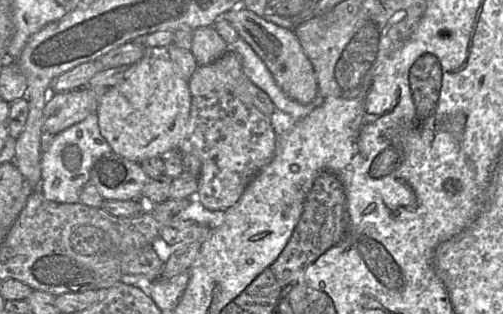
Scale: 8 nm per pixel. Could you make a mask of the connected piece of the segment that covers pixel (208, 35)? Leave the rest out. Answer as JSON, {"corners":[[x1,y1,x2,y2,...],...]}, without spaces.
{"corners":[[214,26,198,27,193,31,190,51,199,66,206,66,229,51,229,44,224,41]]}

